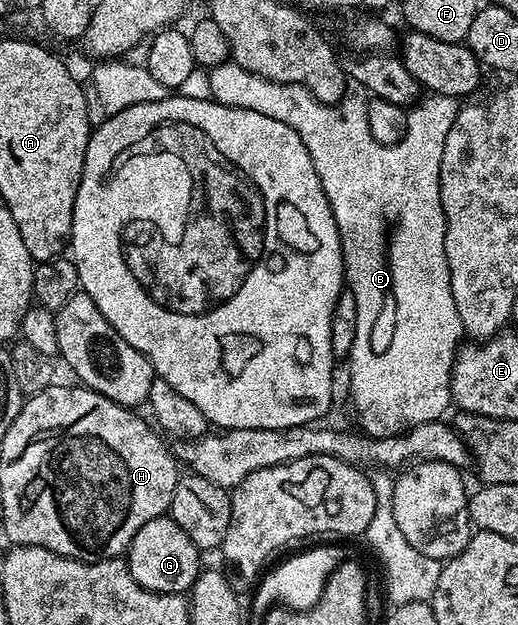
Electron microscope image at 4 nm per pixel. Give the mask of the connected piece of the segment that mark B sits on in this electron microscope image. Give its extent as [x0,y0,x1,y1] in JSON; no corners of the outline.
[209,60,465,436]

